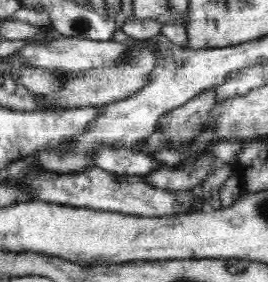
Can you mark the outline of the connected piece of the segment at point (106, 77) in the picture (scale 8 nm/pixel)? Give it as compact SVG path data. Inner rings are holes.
M141 44L134 46L134 56L130 61L119 64L114 68L93 69L88 72L81 72L75 75L73 81L64 81L51 94L33 95L37 101L37 107L43 109L69 110L76 108L89 108L101 106L119 101L141 91L149 83L149 75L157 67L157 48L153 44Z

